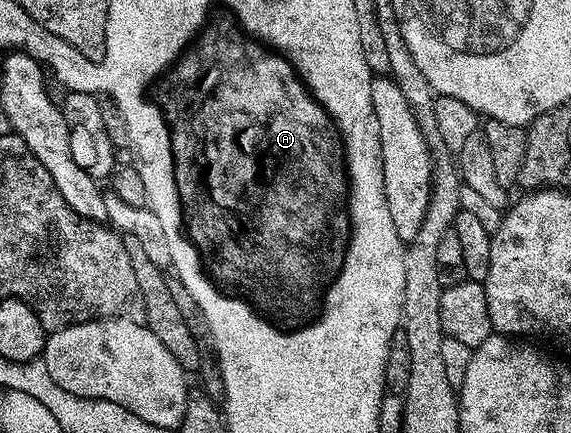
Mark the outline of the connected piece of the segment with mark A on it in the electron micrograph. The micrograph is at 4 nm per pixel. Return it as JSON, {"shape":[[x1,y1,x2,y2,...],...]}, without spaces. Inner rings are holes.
{"shape":[[212,18,200,30,187,50,175,60,167,79,167,95,157,99,171,129,171,148,175,161,175,180,179,204,183,207,183,226,191,244,199,251,205,270,220,288,234,293,243,302,251,304,264,319,283,329,306,327,320,314,329,288,343,272,347,246,351,243,351,210,347,208,349,180,347,156,343,150,343,136,331,115,311,96,295,66,286,55,270,48,266,42,247,34,234,18],[236,207,243,216,235,219,231,210]]}

